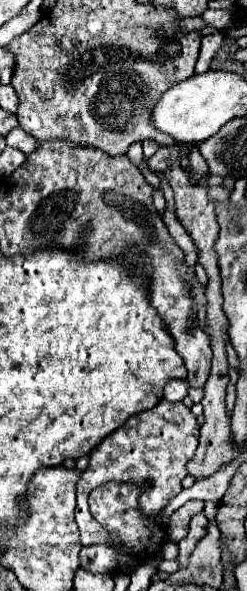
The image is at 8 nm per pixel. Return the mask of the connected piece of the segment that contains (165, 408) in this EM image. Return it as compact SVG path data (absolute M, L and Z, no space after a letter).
M161 399L157 407L131 415L119 429L115 429L89 453L89 467L81 473L81 479L77 483L75 519L81 531L81 543L95 545L115 541L115 537L103 531L101 525L93 523L93 517L89 513L87 497L95 487L107 481L125 483L147 481L149 489L145 489L145 493L141 495L141 509L145 515L155 517L175 495L183 491L181 481L187 475L187 463L193 459L197 445L199 445L197 421L183 403L171 403L167 399Z

